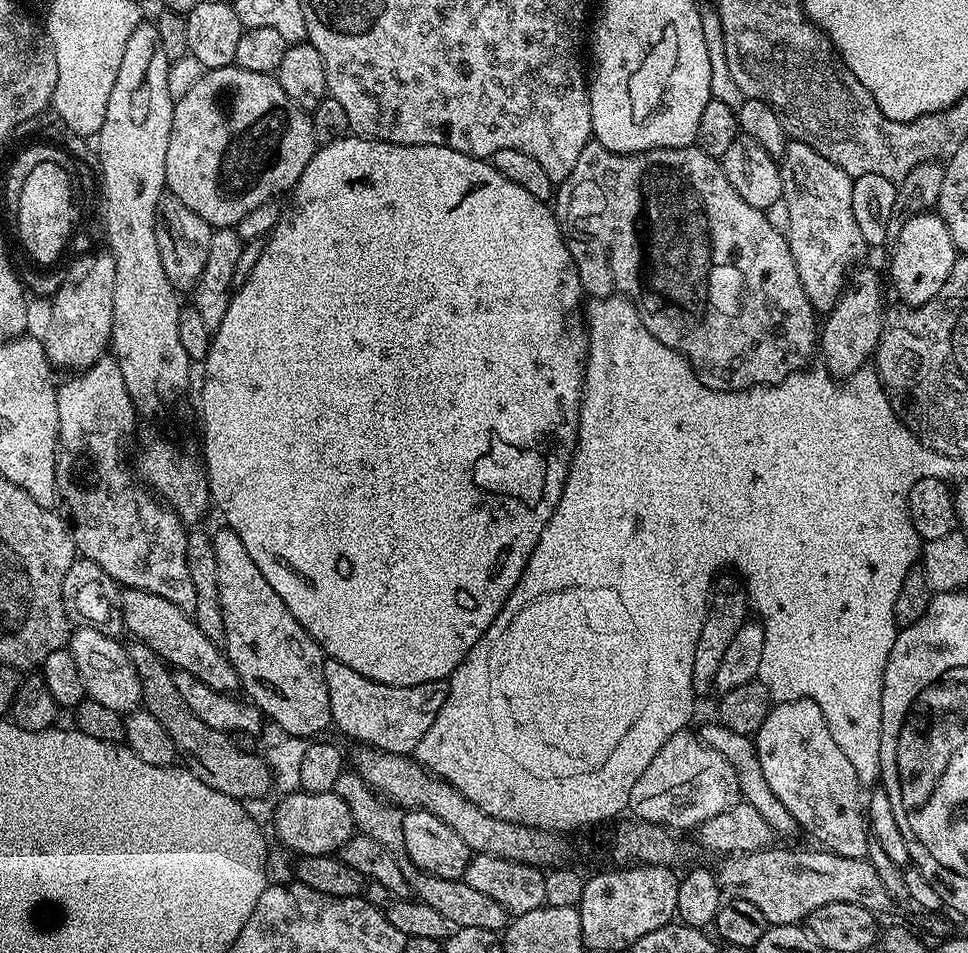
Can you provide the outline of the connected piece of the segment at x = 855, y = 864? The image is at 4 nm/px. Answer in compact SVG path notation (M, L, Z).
M773 846L765 848L763 852L746 852L743 854L728 854L723 857L724 860L720 864L720 869L715 869L714 879L721 889L729 897L745 900L746 902L754 902L754 906L758 906L758 910L762 910L762 914L768 919L769 925L774 924L800 924L807 921L808 916L814 910L818 910L818 906L830 906L830 902L854 902L854 906L866 906L866 910L875 912L877 914L883 914L887 910L888 904L890 905L890 897L886 889L883 888L883 884L880 878L878 878L878 872L872 865L871 861L867 858L862 860L855 860L854 858L846 858L845 856L839 856L833 852L827 850L816 850L820 852L791 852L788 848L779 848L779 846Z

